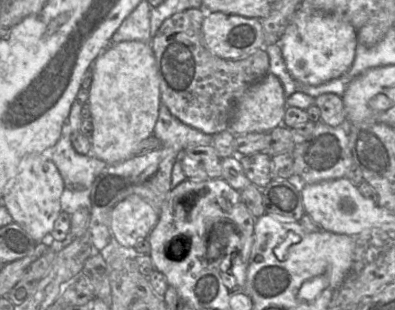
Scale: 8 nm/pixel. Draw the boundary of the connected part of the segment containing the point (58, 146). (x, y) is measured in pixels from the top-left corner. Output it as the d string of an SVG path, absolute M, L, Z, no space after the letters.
M65 123L57 143L43 154L55 163L65 187L90 188L107 164L92 154L77 153L71 143L71 131Z

